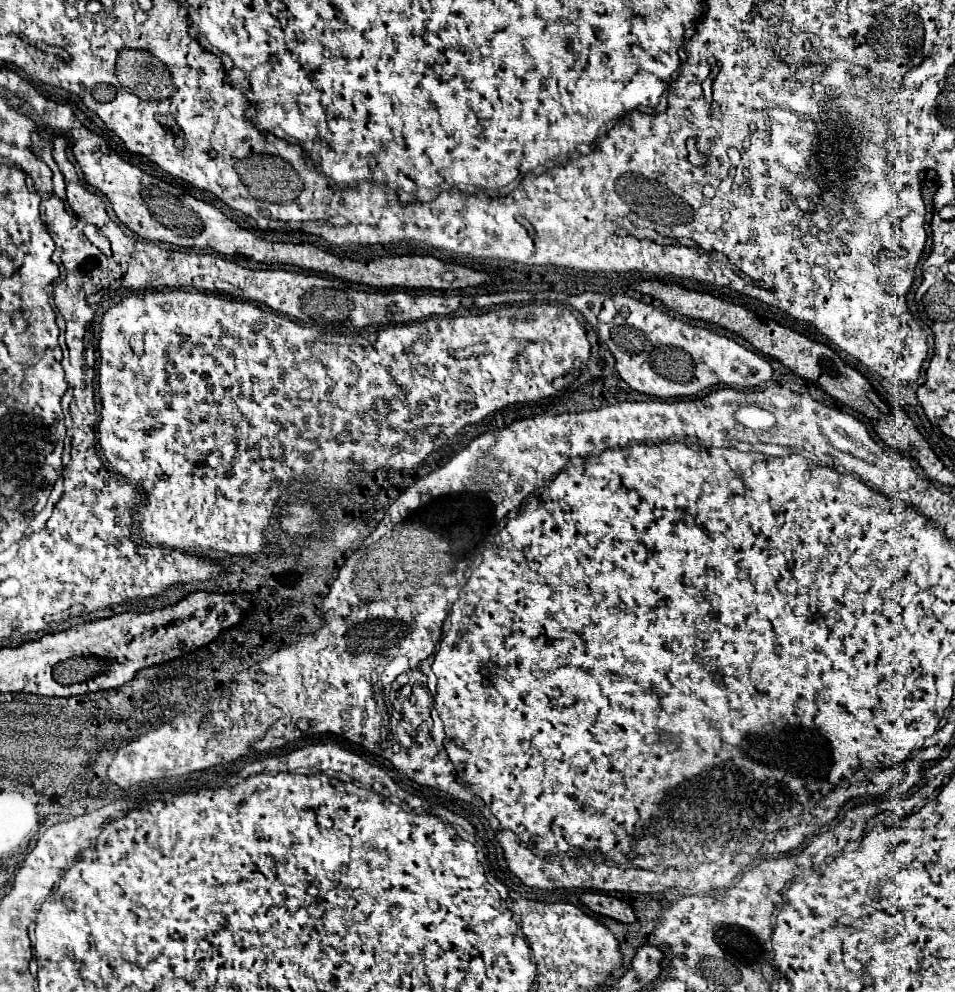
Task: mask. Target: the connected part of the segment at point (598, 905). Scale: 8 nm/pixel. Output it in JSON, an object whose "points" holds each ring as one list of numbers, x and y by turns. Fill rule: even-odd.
{"points":[[585,892,581,896,581,902,587,908,591,908,595,914,609,916,609,918,623,922,623,924,633,924,637,920,633,914,633,908,625,900,619,900,613,896,605,896,605,894,597,894,597,892]]}

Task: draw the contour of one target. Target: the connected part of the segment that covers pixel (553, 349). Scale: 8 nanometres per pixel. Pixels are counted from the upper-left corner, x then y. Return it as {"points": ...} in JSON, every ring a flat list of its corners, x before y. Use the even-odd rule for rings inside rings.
{"points":[[145,290,141,294,129,296,123,302,119,302,117,306,113,306,111,310,107,310,107,314,101,320,101,362,99,362,99,394,101,394,101,402,103,402,103,410,101,410,101,422,99,422,99,446,103,456,107,458,107,462,113,466,113,470,121,476,125,476,131,484,137,484,139,492,143,494,143,508,139,512,141,516,141,538,151,544,151,546,167,546,167,548,177,548,177,550,185,550,185,548,211,548,211,550,221,550,227,554,257,554,267,546,267,538,265,538,265,528,273,524,275,518,275,506,279,504,279,496,281,496,281,482,285,484,293,484,293,480,297,480,297,476,309,476,309,478,317,478,317,486,325,488,329,494,339,492,339,490,351,490,353,486,353,478,351,474,357,472,373,472,377,468,391,468,391,470,405,470,405,468,415,468,421,460,425,460,435,448,439,448,441,444,449,442,463,426,473,424,473,422,481,422,487,414,505,408,507,404,519,404,519,402,535,402,539,398,545,398,549,394,555,394,553,382,557,378,563,378,575,364,577,360,589,360,589,342,585,338,585,330,581,326,581,322,573,316,573,312,561,304,522,304,513,306,503,306,492,309,487,314,473,314,473,316,455,316,455,318,429,318,422,322,411,322,406,324,397,324,397,326,389,326,382,330,367,330,355,336,335,336,335,334,321,334,316,328,309,326,299,326,295,322,291,322,289,318,283,318,271,310,261,310,259,306,253,306,249,302,241,302,241,300,225,300,213,294,203,294,203,292,181,292,181,290]]}

